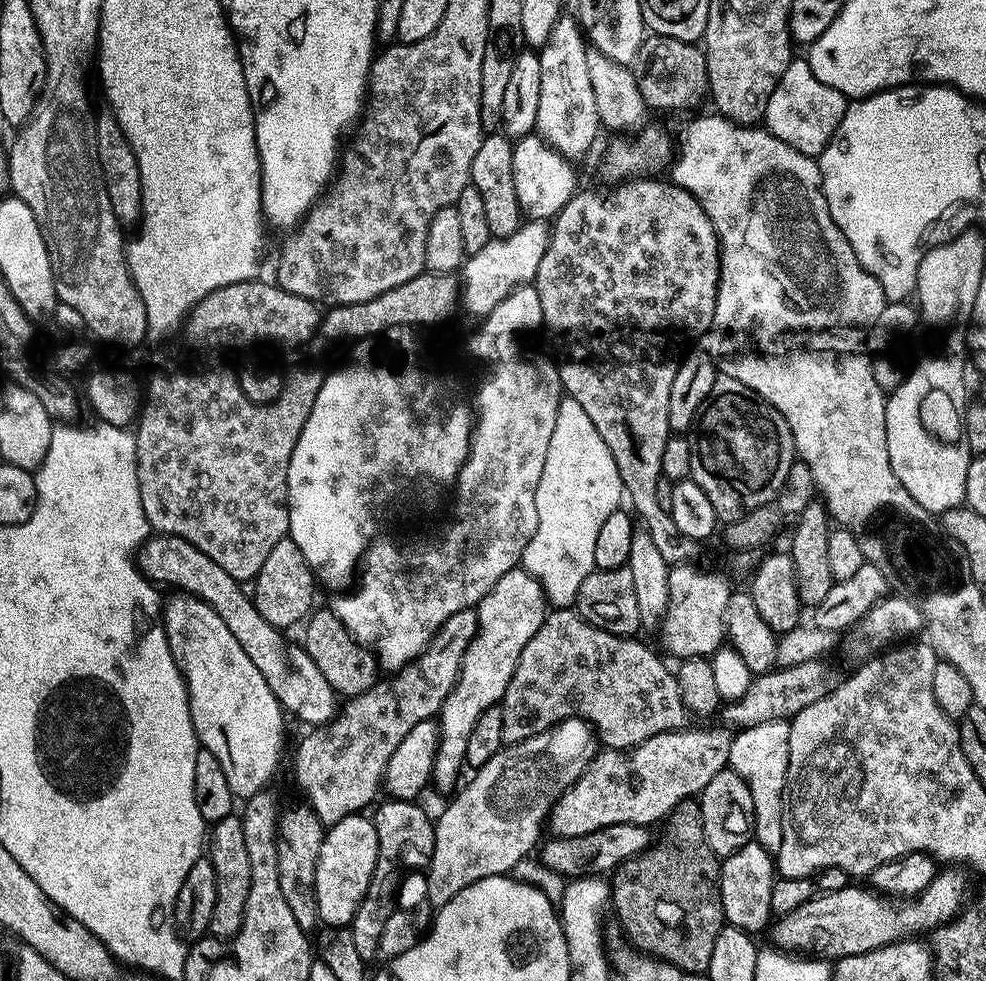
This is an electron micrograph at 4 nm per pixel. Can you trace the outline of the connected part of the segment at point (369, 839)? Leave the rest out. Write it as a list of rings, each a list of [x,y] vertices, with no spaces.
[[[364,814],[344,816],[325,831],[316,867],[316,901],[319,923],[329,928],[351,925],[376,869],[378,834],[375,823],[366,817]]]

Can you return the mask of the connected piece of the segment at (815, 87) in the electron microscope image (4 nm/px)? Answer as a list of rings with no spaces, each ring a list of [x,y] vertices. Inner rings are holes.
[[[794,58],[786,66],[778,86],[773,87],[763,123],[773,136],[786,142],[795,152],[801,148],[818,148],[823,152],[844,116],[845,107],[846,97],[838,90],[826,86],[826,82],[818,82],[807,59]]]

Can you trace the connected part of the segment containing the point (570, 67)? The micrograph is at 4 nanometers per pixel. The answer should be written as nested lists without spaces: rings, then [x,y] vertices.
[[[561,14],[550,30],[550,38],[539,49],[542,82],[538,94],[536,132],[544,143],[571,160],[578,160],[592,148],[596,135],[602,132],[598,110],[594,106],[594,86],[590,86],[586,37],[572,14]]]

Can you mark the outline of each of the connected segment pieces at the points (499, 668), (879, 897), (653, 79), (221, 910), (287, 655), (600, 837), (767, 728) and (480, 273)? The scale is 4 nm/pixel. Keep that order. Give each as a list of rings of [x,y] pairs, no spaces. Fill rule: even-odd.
[[[520,566],[502,574],[502,578],[498,578],[498,582],[494,582],[491,590],[480,600],[476,608],[476,636],[466,650],[456,685],[440,707],[440,741],[432,771],[432,784],[435,787],[440,787],[444,792],[449,791],[448,793],[457,787],[456,779],[459,778],[460,771],[465,771],[466,768],[466,738],[470,730],[474,730],[474,722],[478,722],[486,709],[503,700],[506,686],[510,686],[510,678],[518,666],[518,658],[522,650],[526,650],[526,642],[530,642],[530,638],[538,634],[549,611],[550,604],[543,586],[535,576]]]
[[[956,866],[945,869],[945,872],[944,869],[937,871],[934,882],[930,882],[926,890],[907,898],[885,896],[868,886],[820,892],[802,902],[802,906],[783,913],[771,925],[771,943],[789,954],[835,962],[841,956],[866,954],[887,944],[899,944],[901,940],[919,937],[919,932],[931,933],[940,925],[956,919],[966,904],[964,895],[968,892],[968,876],[964,872],[967,871]]]
[[[655,34],[645,35],[634,61],[636,85],[645,105],[652,108],[696,108],[709,95],[708,71],[703,47],[699,43],[687,44],[678,38],[666,38]]]
[[[233,814],[211,825],[206,840],[206,856],[214,866],[214,878],[218,878],[218,898],[214,898],[214,914],[210,914],[208,932],[216,938],[231,938],[239,932],[246,910],[246,898],[250,895],[250,854],[246,854],[246,838],[242,834],[240,816]]]
[[[155,533],[141,545],[136,560],[140,571],[153,583],[176,584],[185,593],[194,593],[214,609],[222,622],[226,622],[231,634],[237,638],[254,666],[262,671],[267,685],[287,713],[293,713],[311,727],[319,727],[333,719],[338,708],[338,694],[326,681],[318,664],[306,654],[301,643],[288,640],[281,629],[270,624],[258,612],[241,581],[234,579],[232,574],[222,569],[208,554],[204,554],[181,536]]]
[[[618,822],[614,826],[602,826],[598,830],[590,830],[590,834],[552,836],[539,845],[538,859],[540,863],[550,866],[550,870],[565,878],[600,876],[611,873],[624,861],[651,848],[654,836],[648,832],[651,831],[645,825]]]
[[[786,720],[762,722],[758,726],[741,728],[733,735],[728,763],[731,771],[737,772],[750,786],[750,798],[754,798],[754,833],[755,843],[762,845],[767,852],[777,853],[782,846],[782,830],[784,829],[784,802],[788,787],[788,763],[790,762],[790,723]]]
[[[533,220],[521,223],[518,231],[505,237],[493,237],[486,246],[468,256],[460,270],[460,306],[478,318],[486,317],[509,293],[519,286],[535,281],[538,265],[546,252],[550,228]]]

